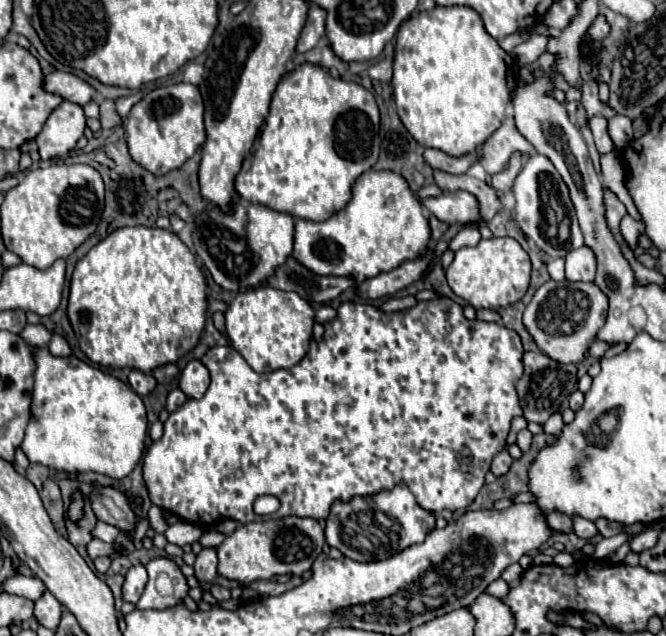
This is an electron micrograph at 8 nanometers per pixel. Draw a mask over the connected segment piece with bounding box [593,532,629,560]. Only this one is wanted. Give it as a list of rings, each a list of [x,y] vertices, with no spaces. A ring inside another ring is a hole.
[[[617,534],[617,536],[613,536],[613,538],[603,538],[596,546],[593,554],[593,558],[600,560],[609,560],[611,558],[611,554],[623,544],[623,542],[627,542],[629,540],[629,536],[627,534]]]

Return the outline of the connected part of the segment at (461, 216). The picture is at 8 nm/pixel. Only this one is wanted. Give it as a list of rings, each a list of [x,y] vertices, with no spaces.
[[[465,190],[443,192],[439,196],[425,198],[421,204],[429,212],[433,212],[441,222],[447,224],[465,224],[465,222],[475,222],[479,218],[477,200]]]

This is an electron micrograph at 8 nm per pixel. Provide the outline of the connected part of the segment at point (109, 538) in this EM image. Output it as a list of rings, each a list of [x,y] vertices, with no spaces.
[[[99,522],[95,528],[95,536],[103,542],[115,542],[117,534],[119,534],[119,528],[113,524],[107,524],[107,522]]]

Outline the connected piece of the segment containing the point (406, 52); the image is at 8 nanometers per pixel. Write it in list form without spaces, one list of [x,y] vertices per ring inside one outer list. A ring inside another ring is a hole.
[[[435,6],[405,20],[397,32],[393,98],[401,122],[423,148],[437,148],[455,158],[477,150],[501,126],[515,84],[517,66],[513,58],[485,32],[481,16],[469,6]]]

